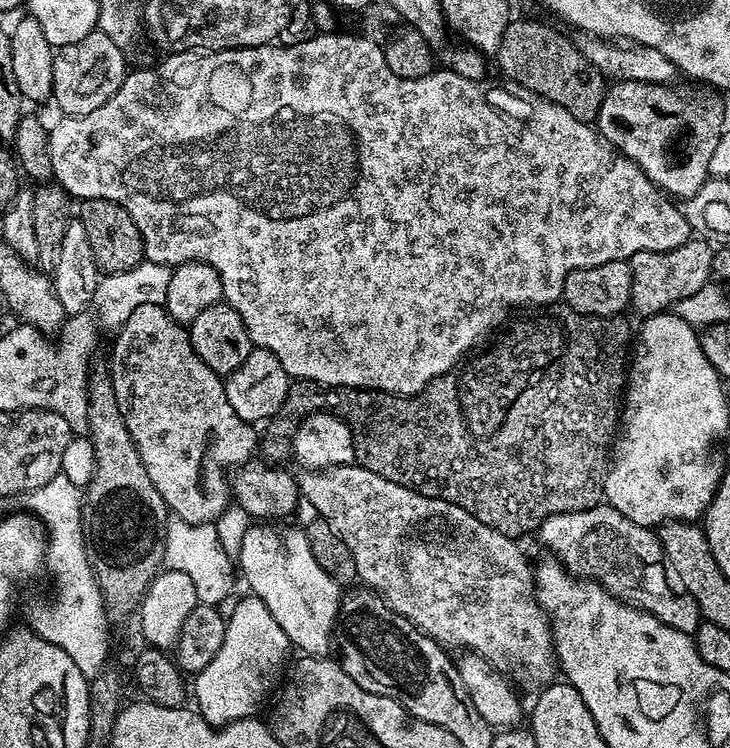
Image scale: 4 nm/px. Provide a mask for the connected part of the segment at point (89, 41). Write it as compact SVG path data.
M99 30L86 34L70 46L62 46L54 52L54 86L52 100L61 108L64 116L81 116L98 110L122 86L126 75L126 57L114 46L114 42Z

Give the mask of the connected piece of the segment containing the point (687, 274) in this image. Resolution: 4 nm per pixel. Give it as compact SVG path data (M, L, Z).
M689 238L682 246L674 250L665 252L635 252L632 259L628 261L630 274L632 275L632 299L631 307L637 308L641 312L641 317L657 316L660 312L672 310L676 303L682 298L687 298L690 294L696 294L702 286L706 286L713 279L712 273L712 255L713 246L708 244L709 241L704 238Z

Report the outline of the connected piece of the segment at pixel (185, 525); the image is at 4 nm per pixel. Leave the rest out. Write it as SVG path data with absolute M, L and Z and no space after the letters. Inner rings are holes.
M169 519L168 529L164 535L162 564L165 569L190 574L191 581L197 587L197 598L201 604L223 605L223 600L227 598L228 591L232 588L234 560L222 548L215 523L191 524L185 520Z

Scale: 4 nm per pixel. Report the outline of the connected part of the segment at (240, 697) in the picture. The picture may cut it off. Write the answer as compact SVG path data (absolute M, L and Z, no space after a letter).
M244 594L233 606L232 613L227 613L226 638L222 638L218 654L214 654L206 670L195 673L194 700L196 696L197 711L212 727L255 717L264 699L268 695L271 697L274 689L281 683L289 663L288 652L290 653L290 645L286 630L282 630L282 626L278 626L274 619L274 614L266 610L266 602L254 595Z

